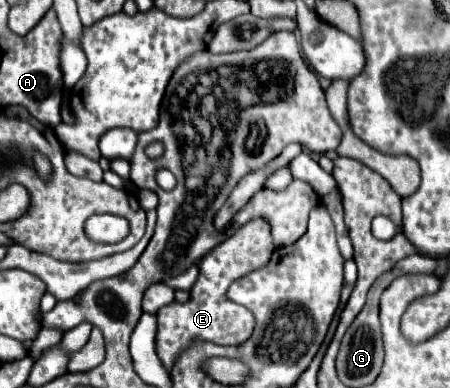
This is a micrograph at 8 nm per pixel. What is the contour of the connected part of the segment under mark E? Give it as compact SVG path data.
M252 218L244 226L240 226L232 236L228 236L222 244L212 248L198 262L198 280L190 290L188 302L170 302L162 310L158 310L158 332L156 332L156 352L166 370L170 372L178 354L186 352L186 348L196 340L210 340L212 344L238 344L244 342L254 330L254 316L240 304L228 300L226 292L234 278L242 278L250 270L262 268L272 256L272 232L270 222L266 218Z

